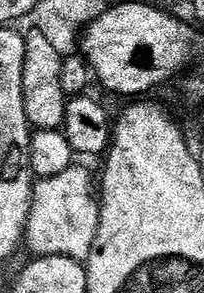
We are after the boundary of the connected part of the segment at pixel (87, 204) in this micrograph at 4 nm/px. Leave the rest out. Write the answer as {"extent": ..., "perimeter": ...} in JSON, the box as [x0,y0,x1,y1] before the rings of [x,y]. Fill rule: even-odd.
{"extent":[24,163,100,263],"perimeter":[[[74,163],[62,174],[40,178],[34,184],[31,211],[25,224],[24,248],[29,248],[34,258],[70,257],[82,263],[88,262],[100,218],[95,177],[80,163]]]}

